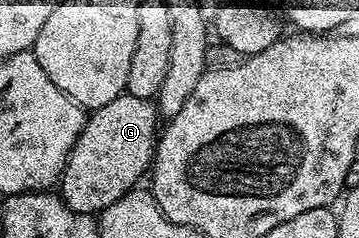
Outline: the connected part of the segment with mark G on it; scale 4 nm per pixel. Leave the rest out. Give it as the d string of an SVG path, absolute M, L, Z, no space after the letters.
M129 94L118 95L109 105L94 108L87 115L87 123L81 129L77 141L67 158L67 164L57 184L63 202L82 215L102 213L113 201L127 194L136 186L139 178L148 174L155 157L157 136L161 131L161 116L156 104L149 99L133 97Z

